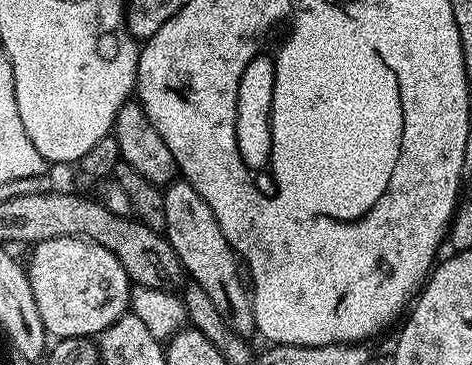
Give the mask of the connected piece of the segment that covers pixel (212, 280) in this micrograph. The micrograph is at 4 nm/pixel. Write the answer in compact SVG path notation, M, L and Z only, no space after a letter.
M182 179L172 180L163 189L163 198L165 199L165 236L179 257L182 272L188 278L191 276L198 289L205 291L205 295L209 295L213 307L217 307L217 311L221 311L226 328L231 328L233 332L240 333L243 337L249 336L250 333L254 334L256 332L255 312L251 306L248 286L245 281L245 286L243 286L243 281L239 278L240 262L237 260L235 250L225 239L225 235L221 235L221 227L217 227L217 219L213 219L213 211L209 211L209 203L205 203L205 199L201 199L201 195L197 195L197 191L193 191L189 181Z

